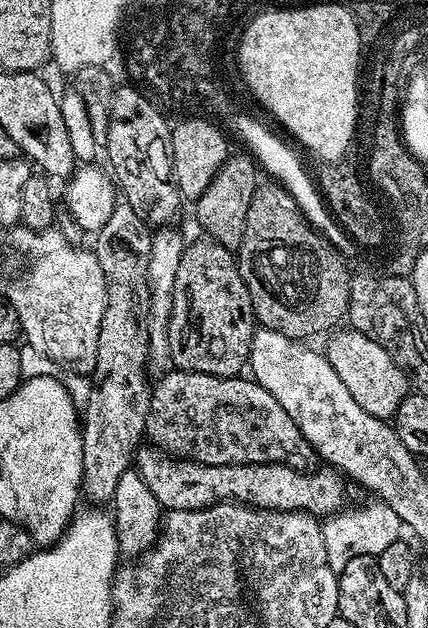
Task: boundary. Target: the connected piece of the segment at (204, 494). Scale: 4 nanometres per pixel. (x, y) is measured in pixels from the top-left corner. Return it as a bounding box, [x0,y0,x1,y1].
[134,446,346,518]

